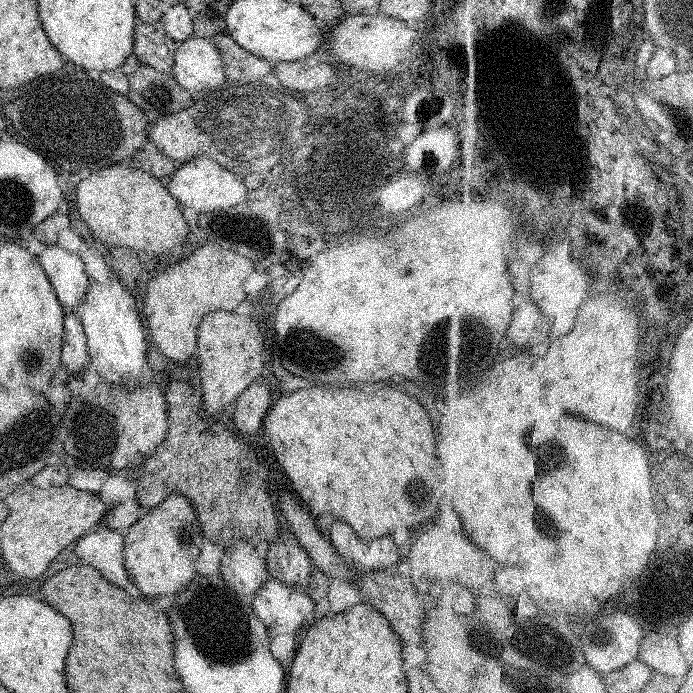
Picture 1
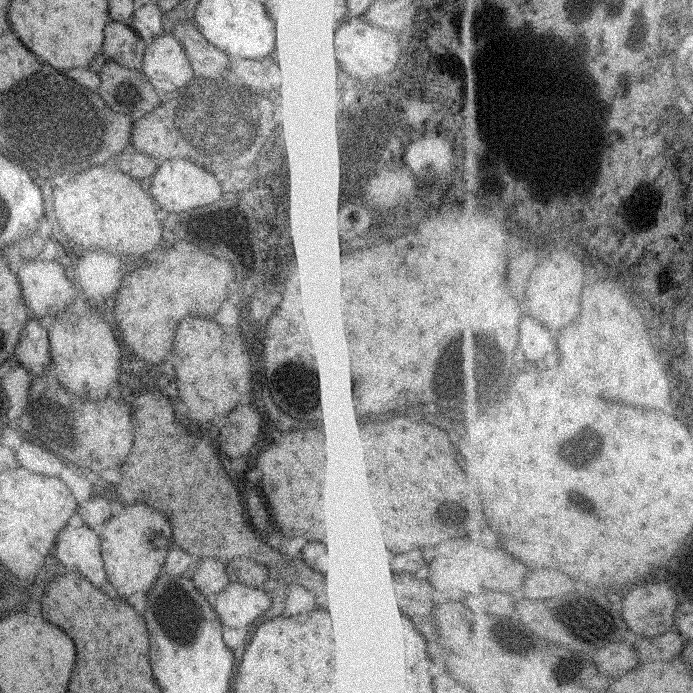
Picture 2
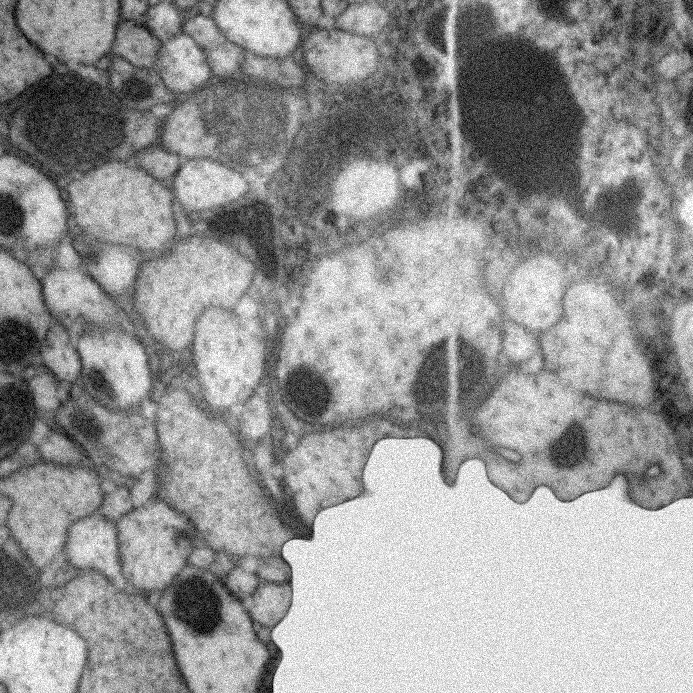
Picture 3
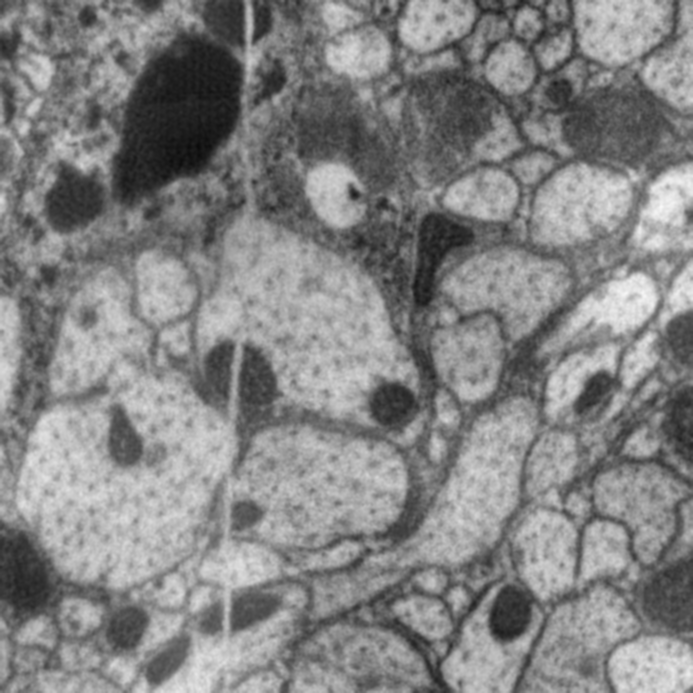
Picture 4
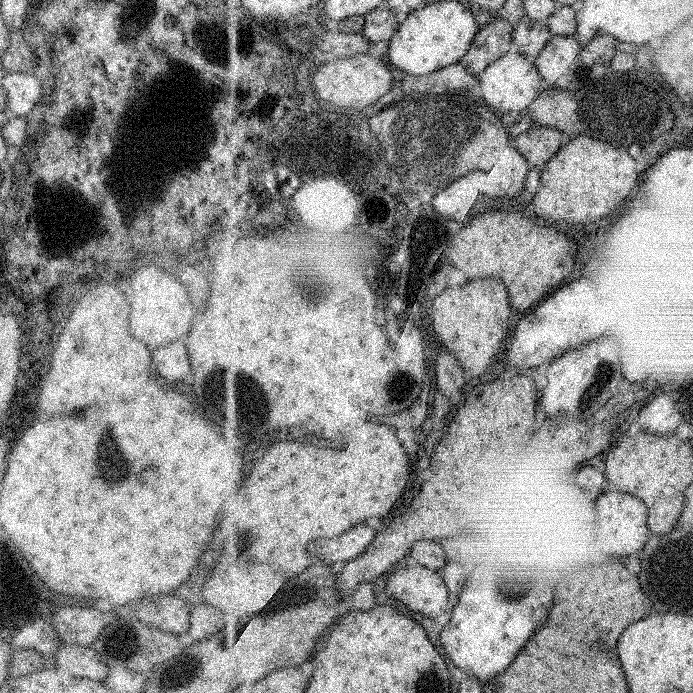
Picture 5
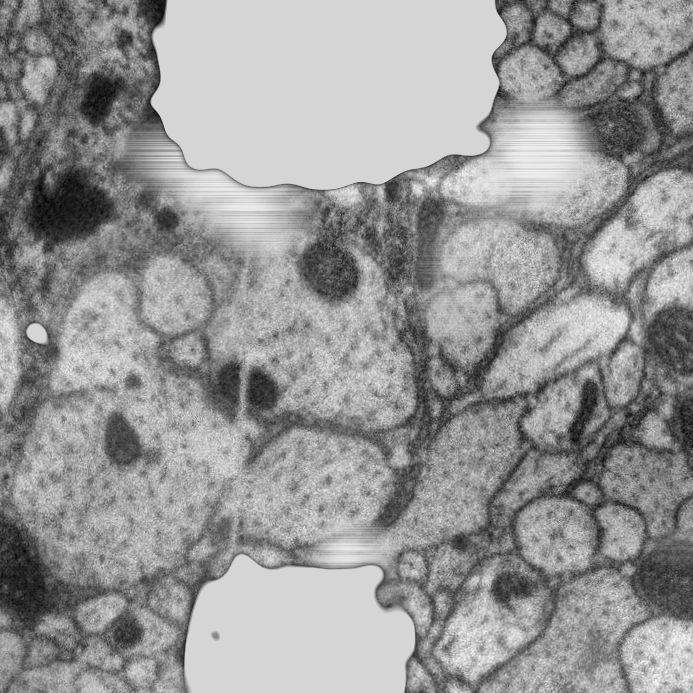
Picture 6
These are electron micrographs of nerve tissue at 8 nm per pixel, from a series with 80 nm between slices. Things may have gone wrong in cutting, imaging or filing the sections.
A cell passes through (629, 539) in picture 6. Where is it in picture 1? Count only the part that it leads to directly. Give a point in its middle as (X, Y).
(99, 546)

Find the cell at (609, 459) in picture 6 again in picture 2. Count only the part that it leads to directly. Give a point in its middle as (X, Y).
(20, 510)

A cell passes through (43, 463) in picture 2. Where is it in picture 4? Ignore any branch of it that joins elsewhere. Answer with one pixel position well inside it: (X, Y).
(643, 444)

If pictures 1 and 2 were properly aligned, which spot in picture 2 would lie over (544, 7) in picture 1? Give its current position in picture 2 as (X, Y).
(568, 14)

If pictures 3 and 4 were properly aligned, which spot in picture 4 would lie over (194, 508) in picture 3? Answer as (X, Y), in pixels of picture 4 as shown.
(505, 517)

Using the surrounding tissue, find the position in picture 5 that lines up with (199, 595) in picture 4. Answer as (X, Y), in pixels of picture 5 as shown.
(201, 617)

